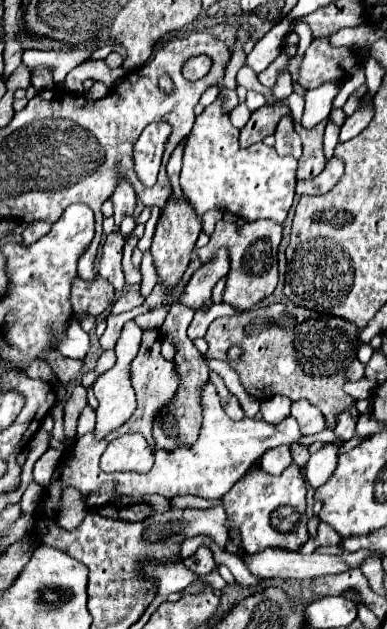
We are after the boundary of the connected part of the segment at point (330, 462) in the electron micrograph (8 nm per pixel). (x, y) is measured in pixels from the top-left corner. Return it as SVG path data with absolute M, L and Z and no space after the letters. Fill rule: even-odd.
M323 446L315 454L311 454L305 466L306 480L316 489L327 482L337 466L339 448L337 446Z

